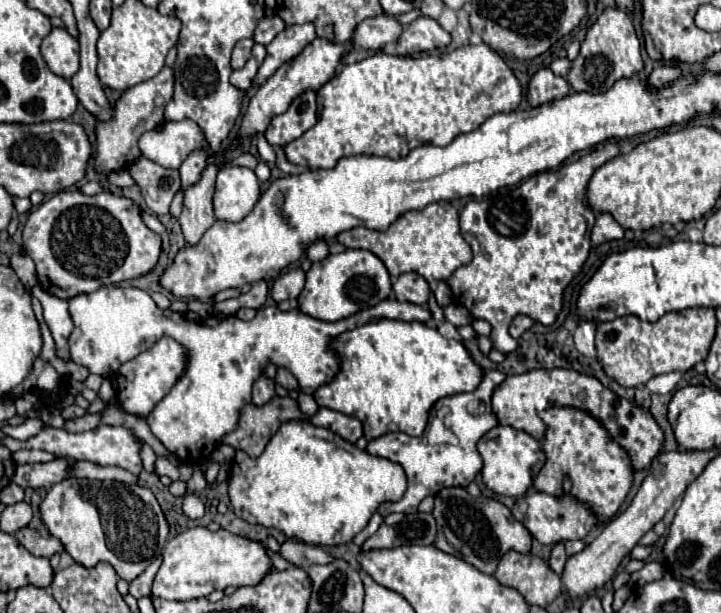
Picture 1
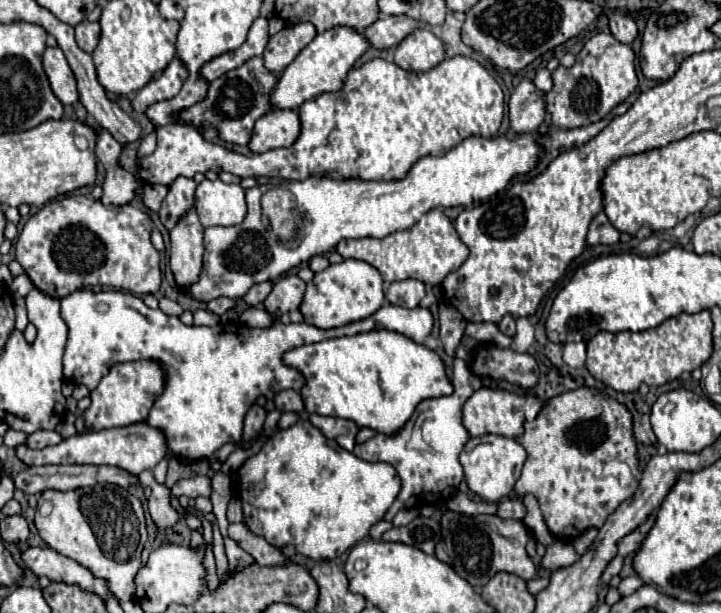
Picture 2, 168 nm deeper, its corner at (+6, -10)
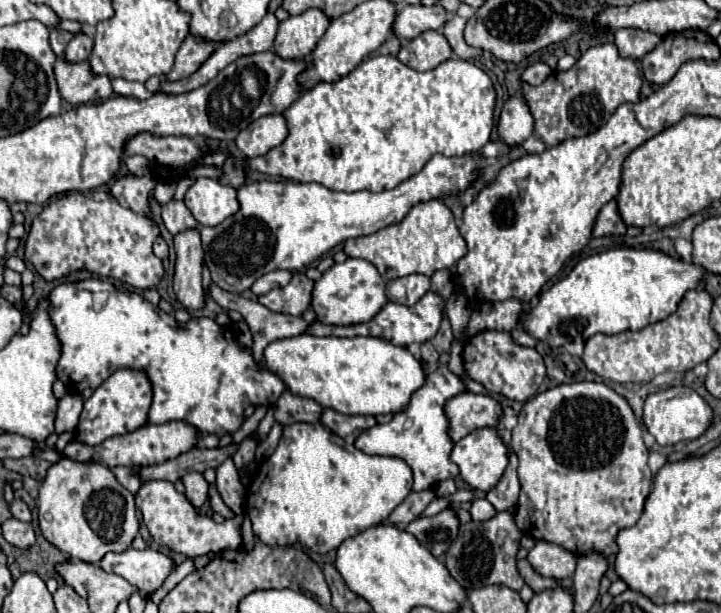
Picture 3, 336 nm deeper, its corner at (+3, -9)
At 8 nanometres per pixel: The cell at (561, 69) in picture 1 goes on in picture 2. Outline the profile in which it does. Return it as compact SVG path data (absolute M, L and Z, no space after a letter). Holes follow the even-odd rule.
M541 68L541 70L537 72L537 76L533 78L533 84L535 84L537 90L541 90L541 92L549 92L551 86L553 86L553 82L551 82L551 72L549 72L547 68Z

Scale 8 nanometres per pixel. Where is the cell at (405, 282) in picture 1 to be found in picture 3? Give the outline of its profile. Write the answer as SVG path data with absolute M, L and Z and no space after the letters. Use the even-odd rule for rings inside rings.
M408 275L408 277L402 277L400 281L406 287L406 299L404 299L406 305L414 305L418 299L422 299L432 289L430 279L424 275Z

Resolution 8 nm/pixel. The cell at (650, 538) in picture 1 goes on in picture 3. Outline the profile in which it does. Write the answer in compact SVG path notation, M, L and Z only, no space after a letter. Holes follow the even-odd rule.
M604 383L558 385L528 399L518 413L518 425L512 431L510 447L518 457L520 501L516 507L516 525L522 533L556 543L574 555L602 551L606 557L618 553L618 531L636 525L644 503L654 487L654 475L648 467L648 449L642 441L642 429L628 401Z

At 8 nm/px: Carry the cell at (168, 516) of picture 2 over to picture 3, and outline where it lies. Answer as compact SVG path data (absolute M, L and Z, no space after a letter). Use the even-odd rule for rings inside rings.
M168 481L144 483L136 495L136 505L142 511L142 519L152 539L164 547L170 547L172 551L184 553L188 557L200 557L208 555L210 551L218 555L226 549L240 549L242 545L242 515L234 515L224 523L214 523L210 517L198 517L186 495L178 493Z

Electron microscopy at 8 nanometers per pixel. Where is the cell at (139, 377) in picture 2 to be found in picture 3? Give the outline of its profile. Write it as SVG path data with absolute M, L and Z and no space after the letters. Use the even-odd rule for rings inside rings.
M118 369L114 371L90 399L84 401L80 423L76 427L76 439L86 445L100 445L100 441L130 433L148 421L148 409L152 403L152 383L144 371Z

